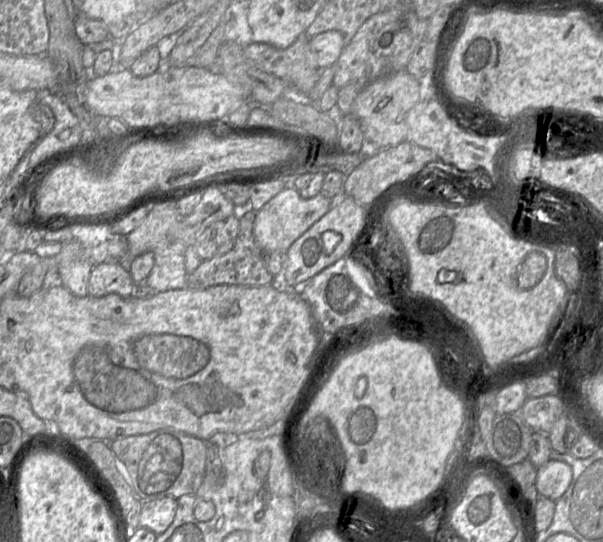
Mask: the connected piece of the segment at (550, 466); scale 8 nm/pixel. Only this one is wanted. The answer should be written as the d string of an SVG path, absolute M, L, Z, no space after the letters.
M549 459L537 468L536 488L539 496L558 500L572 481L572 468L569 464Z

